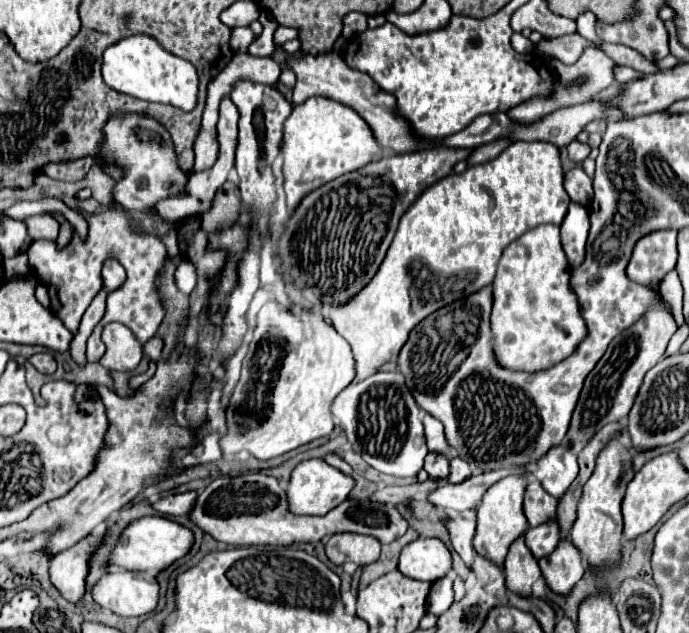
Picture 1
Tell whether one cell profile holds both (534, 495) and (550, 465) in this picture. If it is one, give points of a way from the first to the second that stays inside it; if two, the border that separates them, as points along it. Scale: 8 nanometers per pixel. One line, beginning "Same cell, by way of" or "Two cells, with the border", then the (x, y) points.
Two cells, with the border (531, 476), (535, 477), (539, 482), (541, 482), (543, 488), (547, 492), (549, 492), (551, 496), (554, 496), (558, 501)

